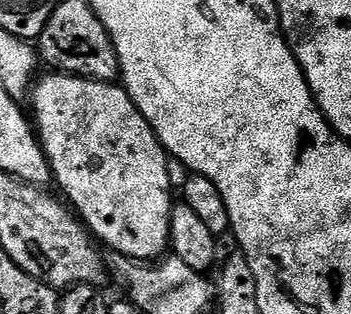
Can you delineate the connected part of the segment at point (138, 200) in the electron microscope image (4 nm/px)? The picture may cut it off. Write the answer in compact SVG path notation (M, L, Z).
M71 74L52 75L56 76L35 81L30 101L36 111L34 128L40 146L48 157L55 183L60 183L67 203L75 209L89 233L101 245L109 244L114 251L121 252L124 258L132 262L155 262L161 259L170 248L168 235L174 203L172 176L168 173L168 153L123 87L103 80L84 80Z

